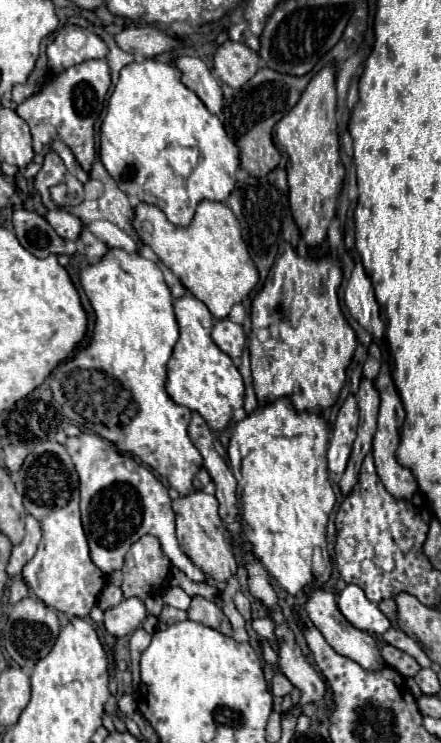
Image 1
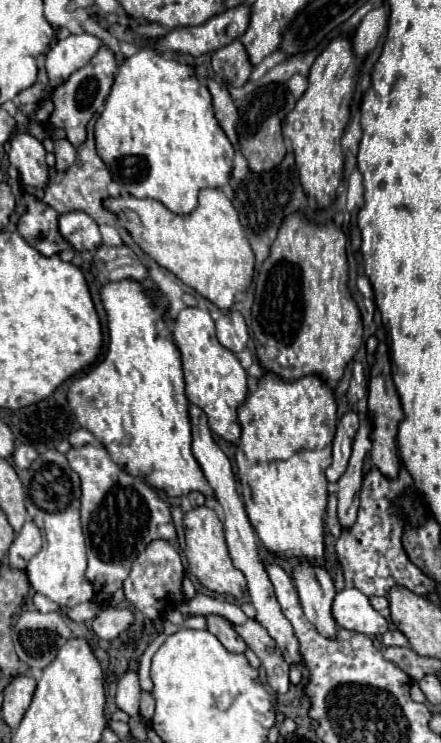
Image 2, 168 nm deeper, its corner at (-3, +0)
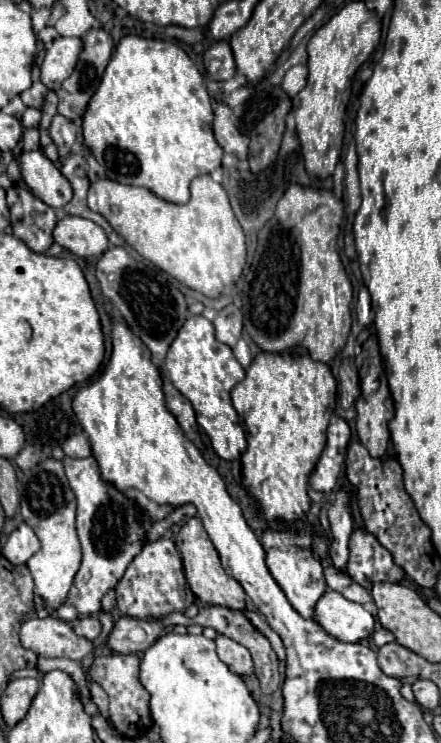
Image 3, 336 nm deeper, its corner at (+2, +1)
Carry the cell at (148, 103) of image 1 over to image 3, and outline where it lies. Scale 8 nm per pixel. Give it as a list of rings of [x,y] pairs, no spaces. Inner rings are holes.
[[[124,36],[84,112],[82,132],[110,180],[142,186],[168,202],[186,204],[190,182],[222,164],[224,150],[212,134],[212,120],[204,78],[182,48],[164,40]]]

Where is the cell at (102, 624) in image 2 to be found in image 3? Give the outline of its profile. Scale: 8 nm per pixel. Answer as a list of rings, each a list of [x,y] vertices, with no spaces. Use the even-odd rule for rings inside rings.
[[[82,616],[76,624],[74,624],[74,632],[78,636],[84,636],[88,640],[96,640],[100,636],[100,630],[102,630],[102,624],[96,616]]]

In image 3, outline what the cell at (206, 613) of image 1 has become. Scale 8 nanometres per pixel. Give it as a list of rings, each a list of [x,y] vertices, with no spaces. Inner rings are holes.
[[[218,634],[218,638],[214,640],[216,646],[218,646],[218,656],[224,664],[228,664],[228,668],[240,676],[248,676],[254,666],[252,666],[252,658],[250,658],[250,652],[248,648],[244,648],[242,644],[230,640],[228,636],[222,636]]]

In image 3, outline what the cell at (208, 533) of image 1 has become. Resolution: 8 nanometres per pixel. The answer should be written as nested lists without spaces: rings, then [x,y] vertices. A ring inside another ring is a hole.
[[[198,516],[194,518],[188,518],[178,536],[180,540],[176,540],[176,546],[182,554],[182,562],[184,562],[184,574],[186,574],[186,580],[192,588],[192,592],[198,596],[198,600],[206,602],[206,604],[218,604],[218,606],[226,606],[226,608],[232,608],[232,610],[242,610],[244,608],[244,598],[246,598],[246,592],[244,588],[238,584],[238,580],[234,580],[232,576],[228,576],[220,564],[220,556],[212,544],[212,540],[208,538],[204,526],[202,526],[202,520]]]

